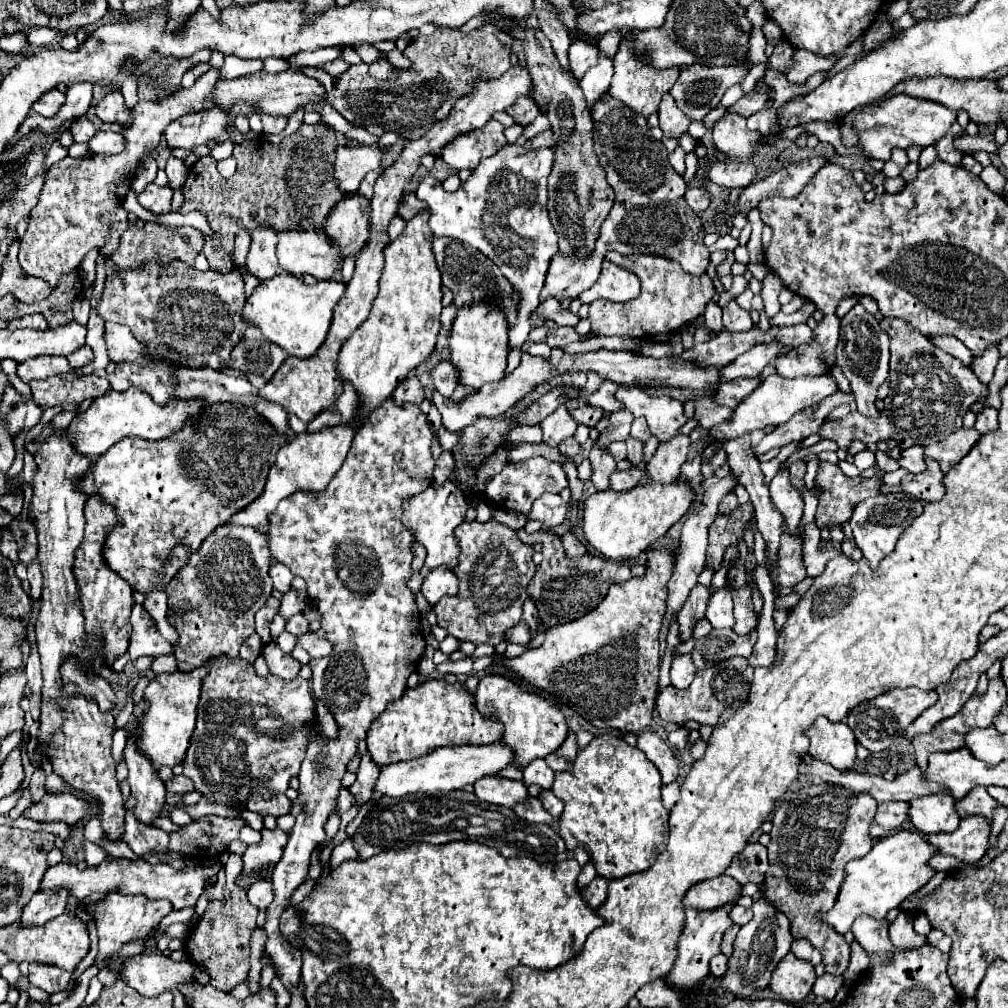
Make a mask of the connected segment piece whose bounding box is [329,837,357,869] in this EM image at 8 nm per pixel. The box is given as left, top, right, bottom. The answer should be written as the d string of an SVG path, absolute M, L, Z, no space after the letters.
M347 837L341 845L337 845L335 849L333 849L333 853L331 853L331 869L335 869L335 867L339 867L343 861L347 861L347 859L357 859L357 849L353 847L353 839L351 837Z

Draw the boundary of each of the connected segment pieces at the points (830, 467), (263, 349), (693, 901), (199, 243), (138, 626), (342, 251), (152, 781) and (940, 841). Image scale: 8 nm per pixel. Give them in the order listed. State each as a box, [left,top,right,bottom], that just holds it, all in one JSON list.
[[809,462,883,529],[229,327,289,389],[685,875,741,911],[111,221,203,269],[128,605,173,661],[325,193,371,257],[125,741,165,825],[929,815,989,863]]

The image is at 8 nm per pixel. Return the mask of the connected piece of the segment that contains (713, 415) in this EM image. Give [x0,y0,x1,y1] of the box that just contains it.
[691,397,733,429]

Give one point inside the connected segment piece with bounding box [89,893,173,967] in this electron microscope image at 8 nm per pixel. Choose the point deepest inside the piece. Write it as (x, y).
(120, 919)

